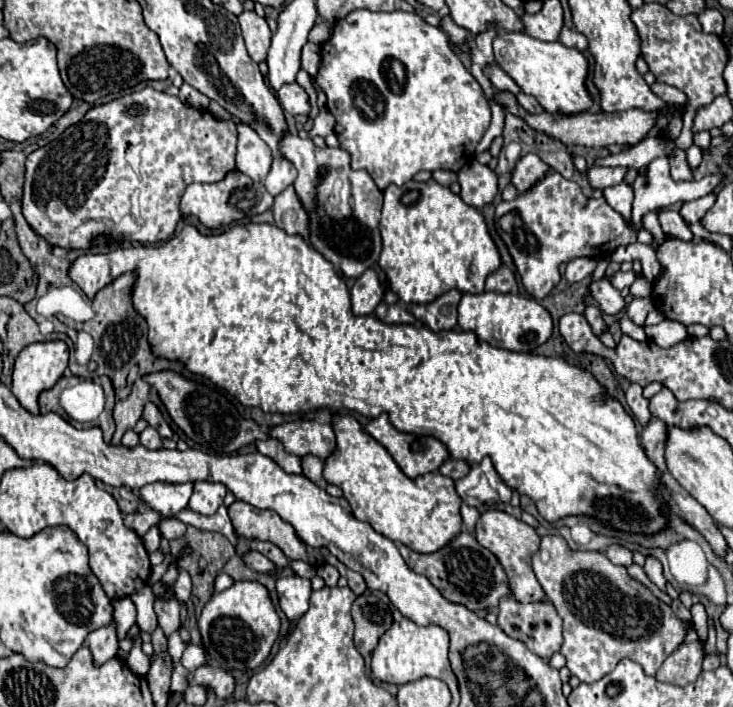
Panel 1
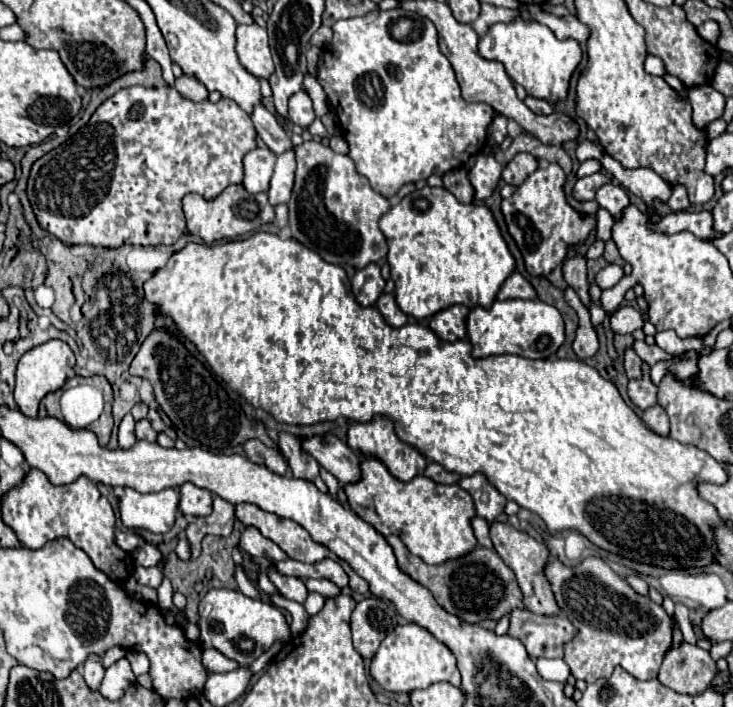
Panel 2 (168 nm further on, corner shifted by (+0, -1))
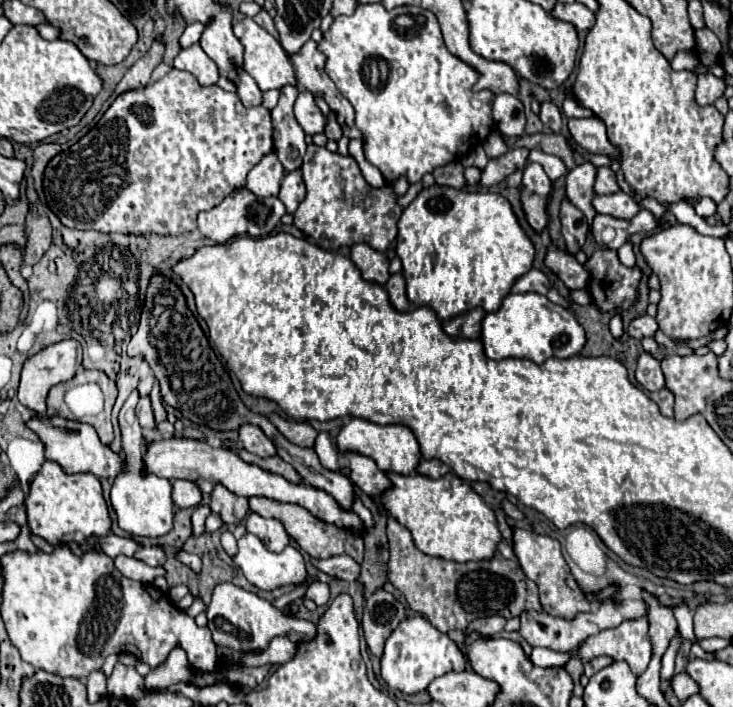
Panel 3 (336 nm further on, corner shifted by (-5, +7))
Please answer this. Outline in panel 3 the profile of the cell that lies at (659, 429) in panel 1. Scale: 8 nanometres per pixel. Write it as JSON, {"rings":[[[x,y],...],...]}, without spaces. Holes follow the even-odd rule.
{"rings":[[[662,388],[658,392],[652,392],[650,398],[660,406],[660,412],[664,416],[672,416],[672,408],[674,408],[674,394],[668,388]]]}

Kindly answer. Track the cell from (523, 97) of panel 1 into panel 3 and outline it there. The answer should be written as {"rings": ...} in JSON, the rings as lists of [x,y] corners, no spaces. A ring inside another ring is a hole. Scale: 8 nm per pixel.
{"rings":[[[544,102],[544,104],[540,106],[540,120],[542,120],[554,134],[560,134],[562,118],[560,118],[560,110],[558,110],[552,102]]]}

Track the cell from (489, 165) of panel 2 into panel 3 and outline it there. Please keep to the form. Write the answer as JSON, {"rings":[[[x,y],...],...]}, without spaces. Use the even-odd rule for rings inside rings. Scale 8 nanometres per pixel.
{"rings":[[[492,132],[492,134],[486,138],[486,142],[484,142],[484,150],[486,150],[488,158],[498,158],[498,156],[502,156],[502,154],[508,150],[508,146],[506,146],[502,134]]]}

